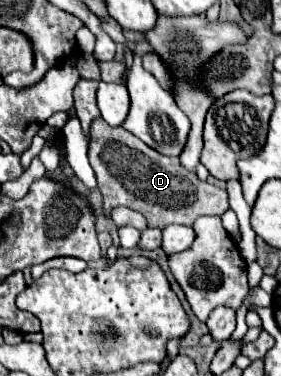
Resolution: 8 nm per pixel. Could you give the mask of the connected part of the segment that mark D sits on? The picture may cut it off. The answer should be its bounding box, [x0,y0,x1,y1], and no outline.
[89,117,229,229]

